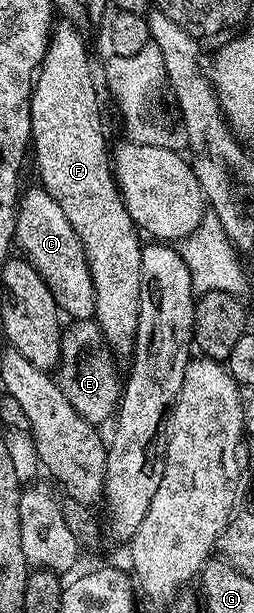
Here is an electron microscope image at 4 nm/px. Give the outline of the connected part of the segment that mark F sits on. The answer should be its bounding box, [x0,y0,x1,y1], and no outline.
[30,19,144,355]

